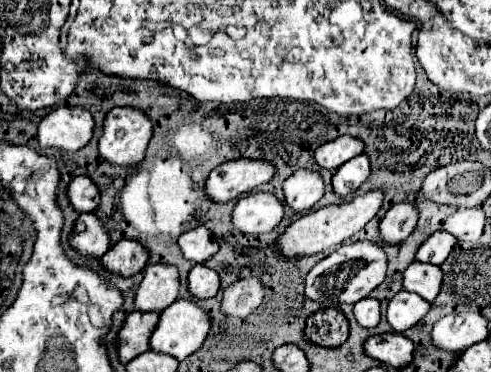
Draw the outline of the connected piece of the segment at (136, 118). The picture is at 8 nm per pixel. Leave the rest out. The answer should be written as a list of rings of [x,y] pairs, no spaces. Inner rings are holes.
[[[129,106],[113,108],[105,116],[99,152],[113,164],[137,164],[143,160],[151,136],[153,122],[145,112]]]

